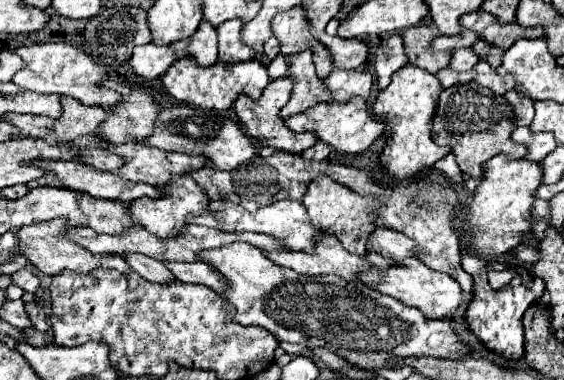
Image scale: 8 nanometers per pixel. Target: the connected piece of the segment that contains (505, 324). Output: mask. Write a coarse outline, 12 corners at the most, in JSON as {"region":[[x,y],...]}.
{"region":[[462,251],[474,277],[466,311],[472,333],[492,351],[524,353],[522,315],[544,283],[526,269],[520,285],[492,289],[494,263]]}

